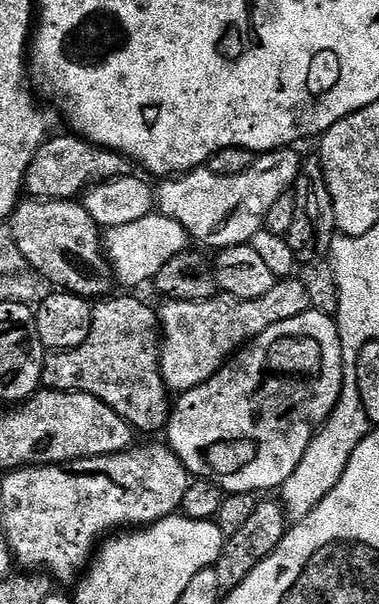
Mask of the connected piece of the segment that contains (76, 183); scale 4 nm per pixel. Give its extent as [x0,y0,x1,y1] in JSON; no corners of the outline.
[24,136,133,201]

